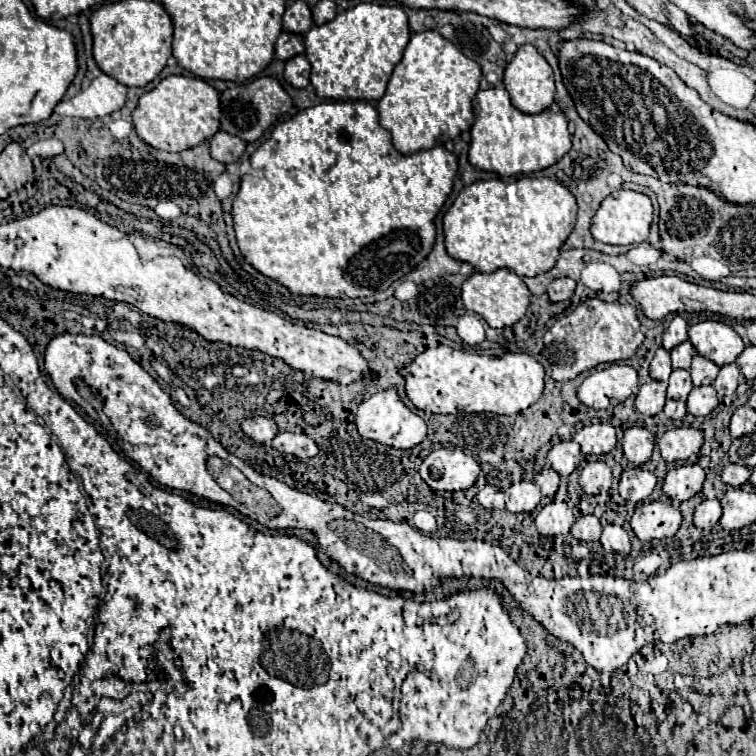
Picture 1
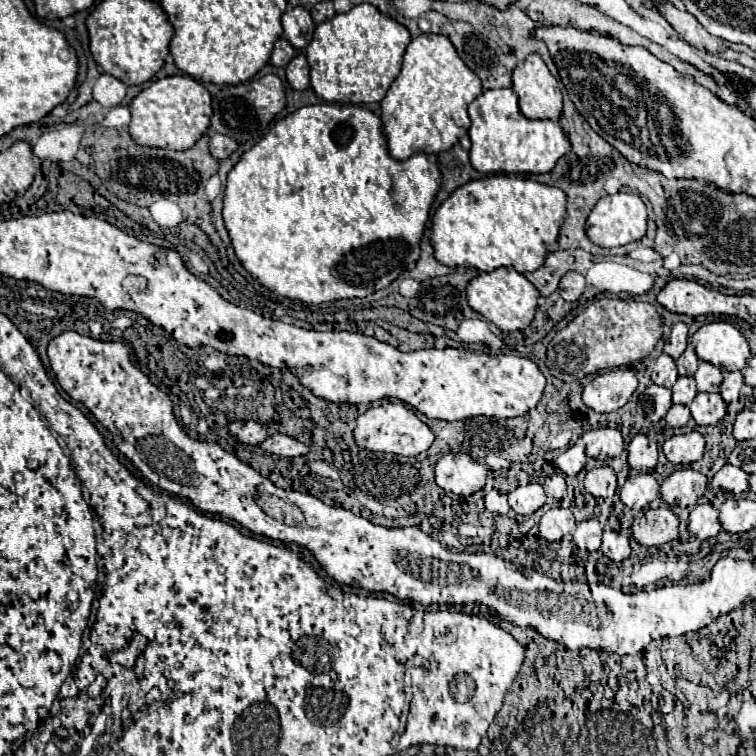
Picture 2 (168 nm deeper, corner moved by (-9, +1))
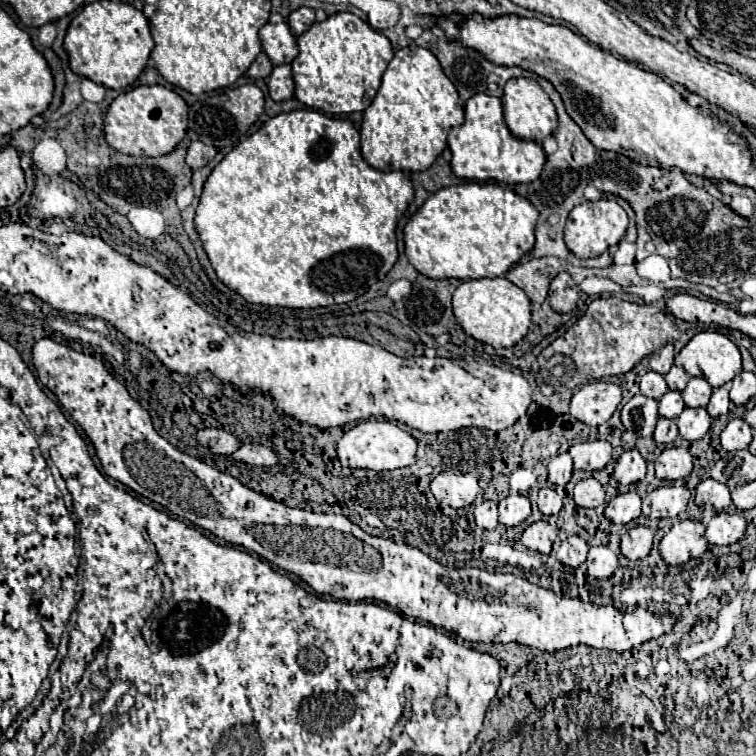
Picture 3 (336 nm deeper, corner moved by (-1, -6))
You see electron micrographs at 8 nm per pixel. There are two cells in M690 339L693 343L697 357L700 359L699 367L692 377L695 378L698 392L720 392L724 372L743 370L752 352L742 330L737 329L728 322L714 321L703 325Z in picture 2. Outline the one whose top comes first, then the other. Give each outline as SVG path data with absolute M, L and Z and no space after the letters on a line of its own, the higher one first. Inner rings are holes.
M728 322L703 325L690 339L697 357L720 367L724 372L743 370L752 352L742 330Z
M700 360L699 367L692 377L695 378L698 392L720 392L724 371L707 361Z

